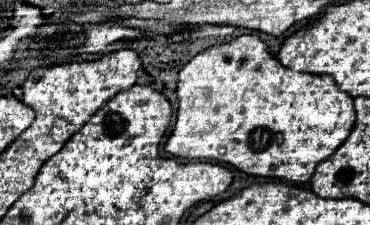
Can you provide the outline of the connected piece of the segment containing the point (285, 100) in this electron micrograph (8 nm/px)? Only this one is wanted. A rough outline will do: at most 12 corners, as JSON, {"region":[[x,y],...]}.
{"region":[[258,36],[180,70],[164,150],[304,184],[354,128]]}

